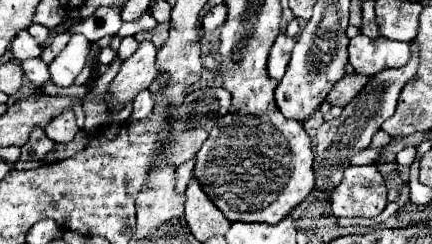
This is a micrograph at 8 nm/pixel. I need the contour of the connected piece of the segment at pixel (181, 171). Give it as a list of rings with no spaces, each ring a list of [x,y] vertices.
[[[195,158],[183,162],[183,164],[177,168],[177,190],[179,190],[179,192],[183,192],[183,190],[189,186],[193,166],[195,166]]]

